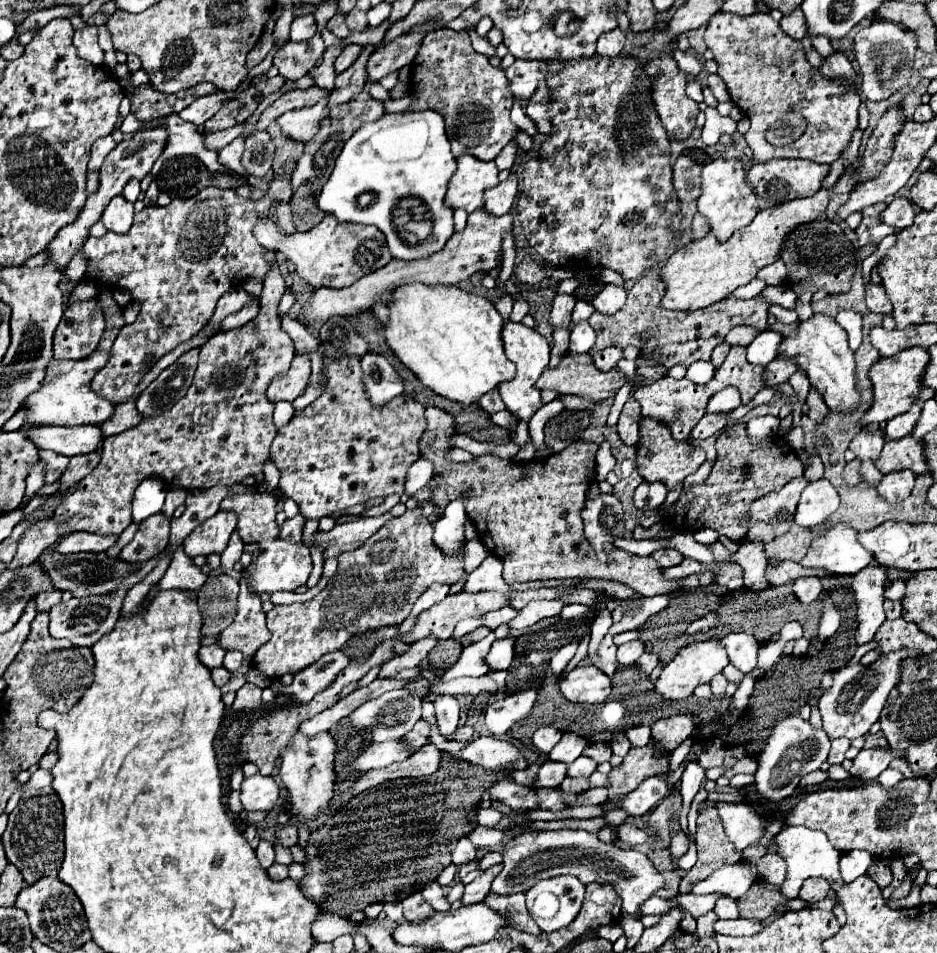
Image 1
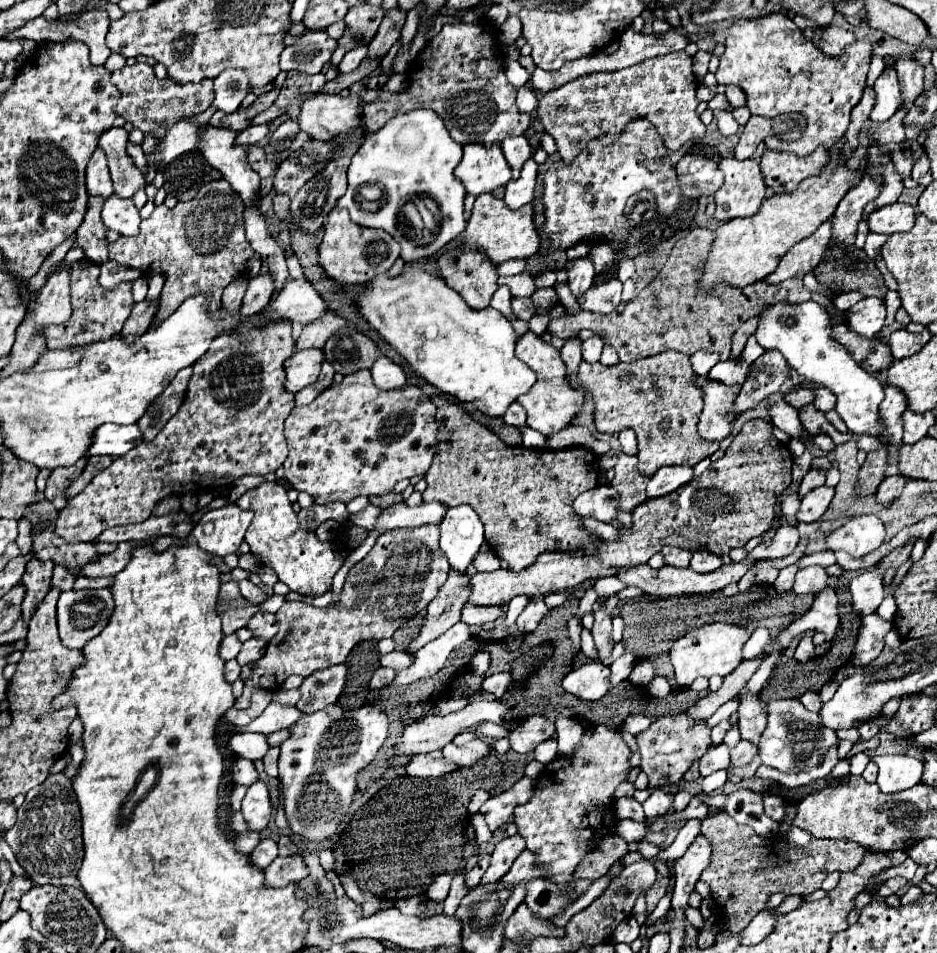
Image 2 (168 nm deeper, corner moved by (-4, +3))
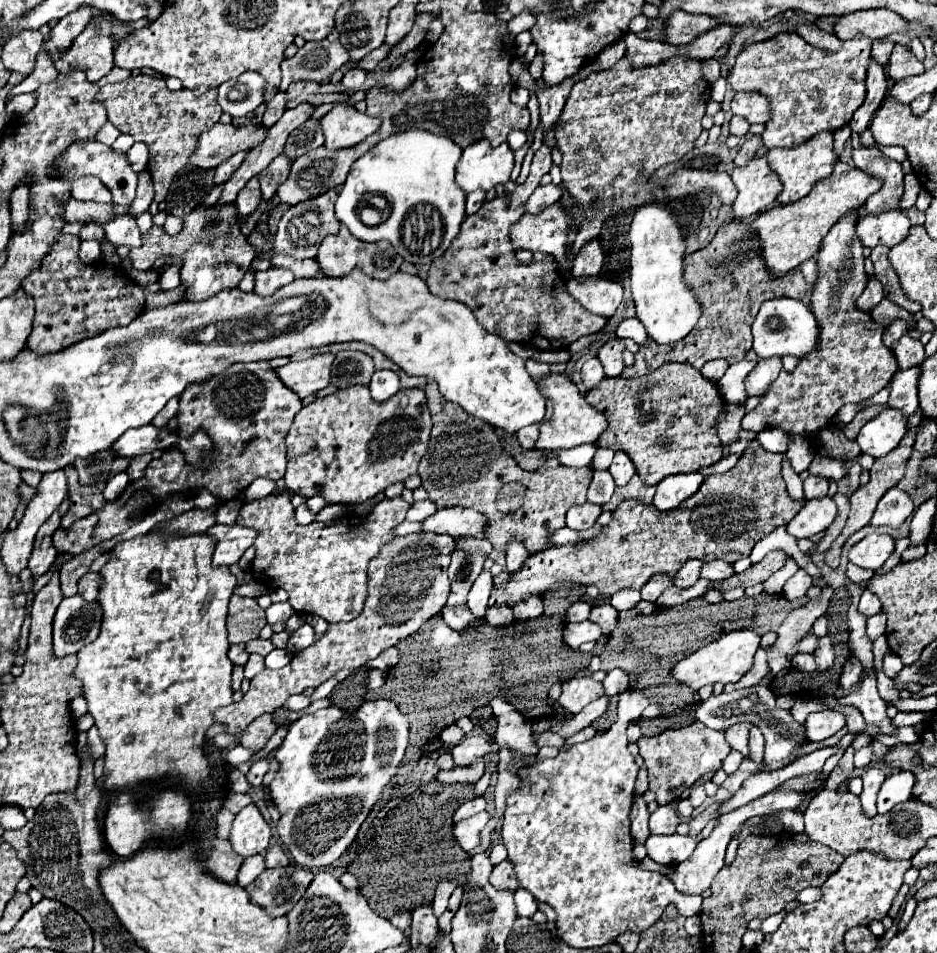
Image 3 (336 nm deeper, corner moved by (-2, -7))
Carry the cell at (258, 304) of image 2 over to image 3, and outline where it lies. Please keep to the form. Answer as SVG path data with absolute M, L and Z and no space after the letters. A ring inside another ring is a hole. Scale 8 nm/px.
M269 267L267 271L259 271L255 279L255 293L261 297L267 297L269 293L275 293L279 287L291 283L295 275L289 269L281 267Z

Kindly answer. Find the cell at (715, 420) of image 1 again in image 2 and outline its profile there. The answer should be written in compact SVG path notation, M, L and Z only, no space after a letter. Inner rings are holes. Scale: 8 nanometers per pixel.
M765 351L765 355L761 355L753 363L753 367L741 387L741 393L737 395L737 399L731 407L731 413L741 415L749 409L753 409L755 405L759 405L769 395L777 393L781 389L781 385L789 379L789 371L791 371L791 367L785 363L785 357L781 353Z

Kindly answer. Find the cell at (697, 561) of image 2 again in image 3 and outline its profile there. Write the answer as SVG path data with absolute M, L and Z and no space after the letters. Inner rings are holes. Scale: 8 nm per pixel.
M709 561L703 565L703 573L701 577L705 579L711 579L711 581L723 581L723 579L729 579L731 575L735 575L735 569L731 563L725 563L725 561Z

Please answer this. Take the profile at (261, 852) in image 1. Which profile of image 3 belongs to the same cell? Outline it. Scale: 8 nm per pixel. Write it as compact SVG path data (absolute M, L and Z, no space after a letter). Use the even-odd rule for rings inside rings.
M263 855L247 857L247 859L243 861L243 865L241 865L241 869L239 869L237 883L239 883L241 887L247 887L247 885L253 883L253 881L259 877L259 873L263 873L265 869L265 859L263 859Z

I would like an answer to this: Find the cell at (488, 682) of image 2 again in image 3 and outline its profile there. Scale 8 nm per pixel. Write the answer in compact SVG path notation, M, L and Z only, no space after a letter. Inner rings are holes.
M493 697L491 707L497 719L497 731L495 731L497 745L509 747L511 751L519 751L519 755L523 757L537 755L539 747L533 743L531 723L501 697Z

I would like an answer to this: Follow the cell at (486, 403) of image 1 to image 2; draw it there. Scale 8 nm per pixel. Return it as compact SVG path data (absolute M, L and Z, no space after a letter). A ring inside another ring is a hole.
M515 401L507 407L505 415L503 415L503 421L507 425L515 425L515 427L523 427L525 425L525 409Z

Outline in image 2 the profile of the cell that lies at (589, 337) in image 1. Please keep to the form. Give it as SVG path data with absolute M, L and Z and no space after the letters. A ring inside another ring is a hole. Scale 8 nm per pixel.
M593 335L593 337L581 341L581 353L583 353L583 359L589 361L589 363L599 361L601 349L603 349L603 341L601 341L599 335Z

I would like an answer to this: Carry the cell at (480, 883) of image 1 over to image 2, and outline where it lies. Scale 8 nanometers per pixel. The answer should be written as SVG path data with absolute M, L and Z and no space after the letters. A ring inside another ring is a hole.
M515 833L513 837L507 837L503 841L497 843L493 855L491 855L491 865L489 869L485 871L485 875L481 877L481 883L479 885L487 885L487 883L495 883L499 881L513 865L513 861L517 859L517 855L525 849L525 839Z

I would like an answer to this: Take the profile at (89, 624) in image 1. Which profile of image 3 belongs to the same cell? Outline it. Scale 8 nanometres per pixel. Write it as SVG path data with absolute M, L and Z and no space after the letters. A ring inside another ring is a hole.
M65 597L57 607L53 621L53 657L77 653L81 647L93 643L101 627L101 605L87 603L83 597Z

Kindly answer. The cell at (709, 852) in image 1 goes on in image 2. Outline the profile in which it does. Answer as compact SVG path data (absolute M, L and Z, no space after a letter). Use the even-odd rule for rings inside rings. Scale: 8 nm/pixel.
M717 811L701 821L701 835L711 843L711 865L701 873L701 879L713 889L717 917L729 923L729 931L745 929L751 919L763 911L769 897L785 891L789 895L811 895L821 889L823 879L831 871L855 871L865 855L857 843L815 839L809 851L793 851L777 837L759 837L749 825L739 825L727 811Z

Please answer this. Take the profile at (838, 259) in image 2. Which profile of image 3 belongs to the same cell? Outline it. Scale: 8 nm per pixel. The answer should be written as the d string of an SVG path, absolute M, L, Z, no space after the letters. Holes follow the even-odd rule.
M883 299L883 301L871 311L871 315L873 315L873 319L875 319L879 325L883 325L883 327L887 327L887 325L889 325L891 321L895 321L895 319L903 319L909 329L917 329L917 321L913 321L913 315L911 315L909 311L901 309L899 305L887 301L887 299Z

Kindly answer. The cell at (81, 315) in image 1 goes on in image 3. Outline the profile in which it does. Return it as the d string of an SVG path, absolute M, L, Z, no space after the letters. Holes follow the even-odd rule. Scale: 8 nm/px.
M61 233L43 257L41 267L31 271L21 283L37 305L33 331L27 339L27 347L35 353L53 353L71 343L95 337L105 329L129 325L145 309L145 293L131 277L103 261L81 263L79 245L81 239L77 235Z

